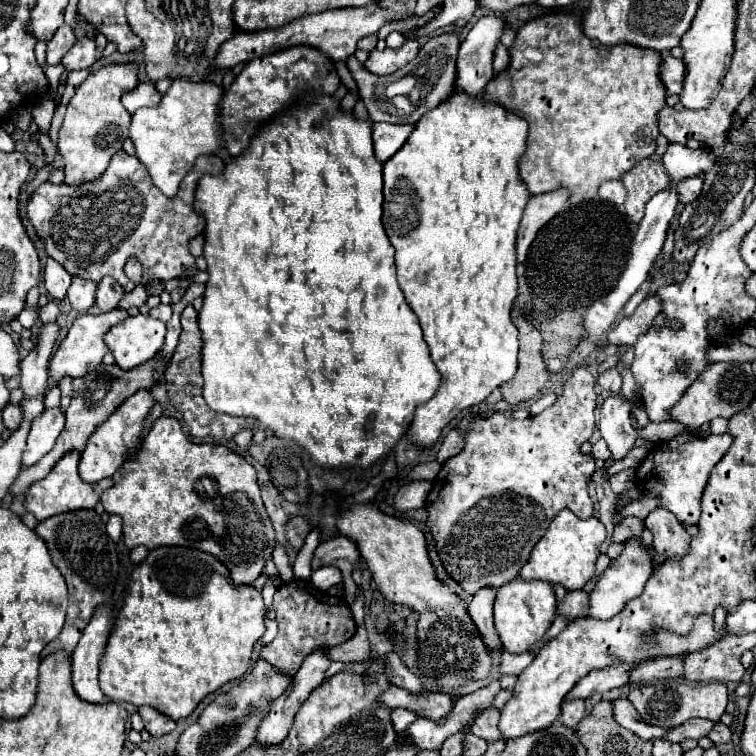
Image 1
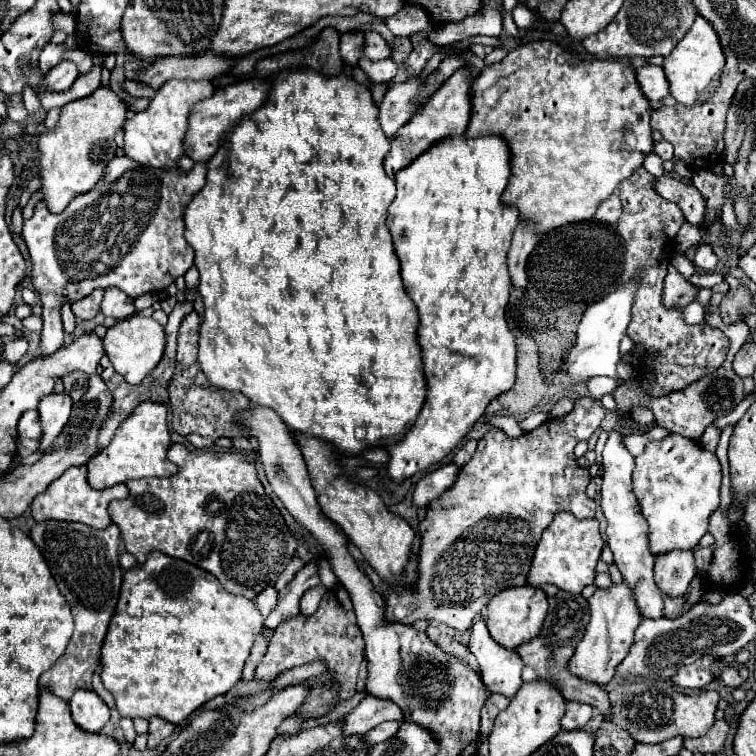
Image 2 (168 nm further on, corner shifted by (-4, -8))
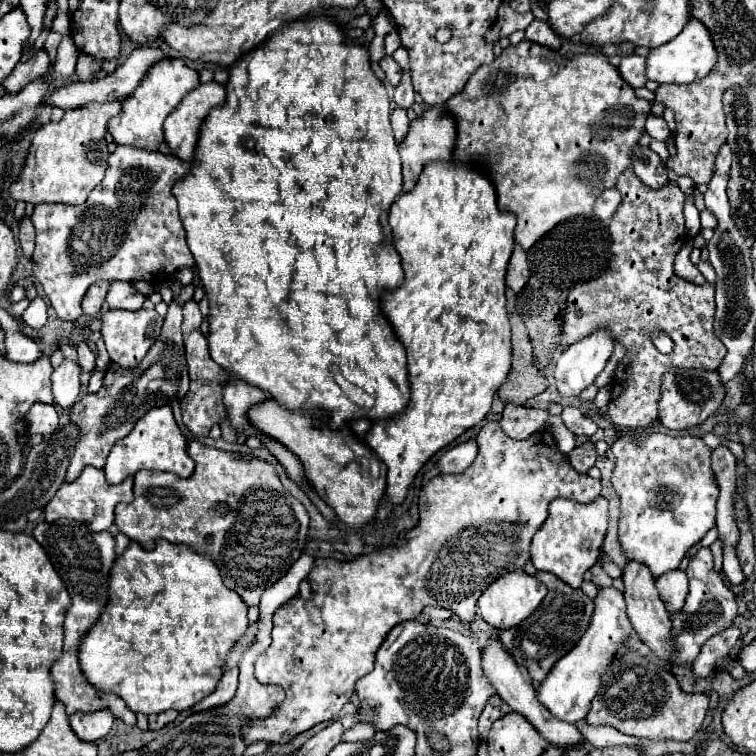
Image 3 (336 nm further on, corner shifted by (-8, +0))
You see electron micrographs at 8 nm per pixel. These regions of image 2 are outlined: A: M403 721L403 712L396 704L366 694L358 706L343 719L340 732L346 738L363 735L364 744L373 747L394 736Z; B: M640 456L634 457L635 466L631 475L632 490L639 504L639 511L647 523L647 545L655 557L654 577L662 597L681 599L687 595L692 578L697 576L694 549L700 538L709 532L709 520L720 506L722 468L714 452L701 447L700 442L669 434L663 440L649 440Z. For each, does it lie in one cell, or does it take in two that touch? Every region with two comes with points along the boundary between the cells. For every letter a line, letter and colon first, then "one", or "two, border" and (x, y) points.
A: two, border (400, 722), (397, 720), (387, 720), (378, 723), (362, 734)
B: two, border (692, 551), (673, 550), (655, 557)

